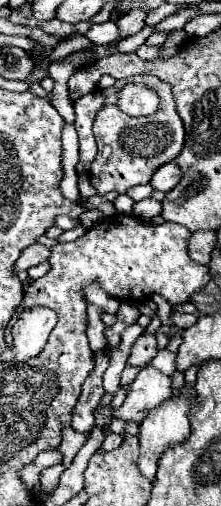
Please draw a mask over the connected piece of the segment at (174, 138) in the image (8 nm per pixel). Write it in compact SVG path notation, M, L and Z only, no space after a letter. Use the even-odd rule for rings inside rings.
M131 76L129 80L117 80L111 88L103 88L101 94L105 94L105 106L99 110L93 124L99 156L91 164L89 180L99 194L107 194L113 190L119 194L127 194L129 188L137 184L147 184L159 166L179 156L185 142L183 120L179 118L179 112L175 108L171 86L161 80L155 80L153 76ZM127 82L143 82L143 84L149 84L153 90L157 90L161 104L153 116L131 118L119 112L119 108L115 106L119 84L127 84Z

